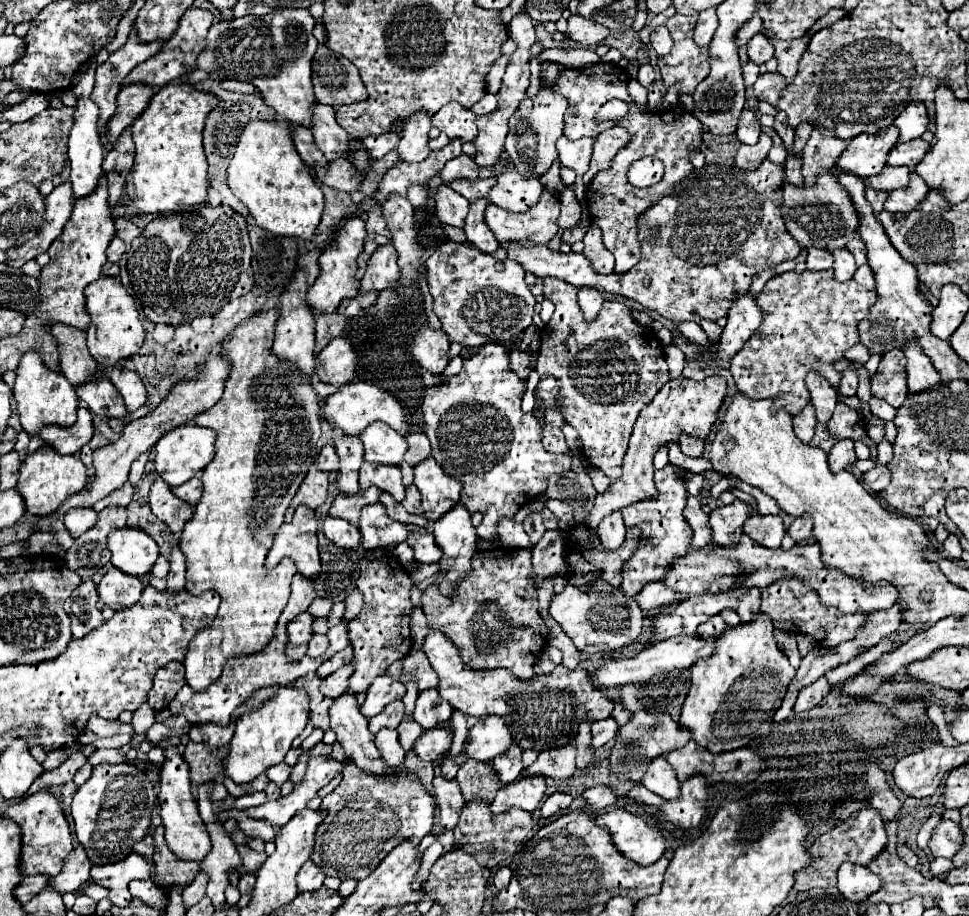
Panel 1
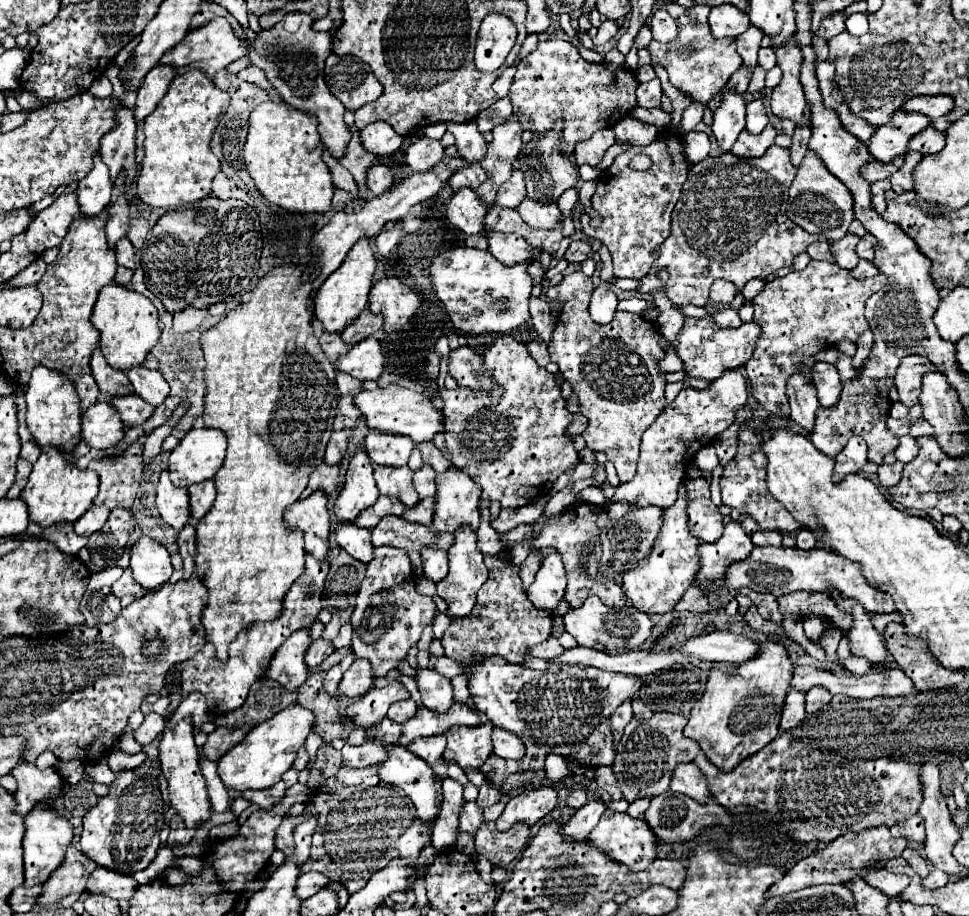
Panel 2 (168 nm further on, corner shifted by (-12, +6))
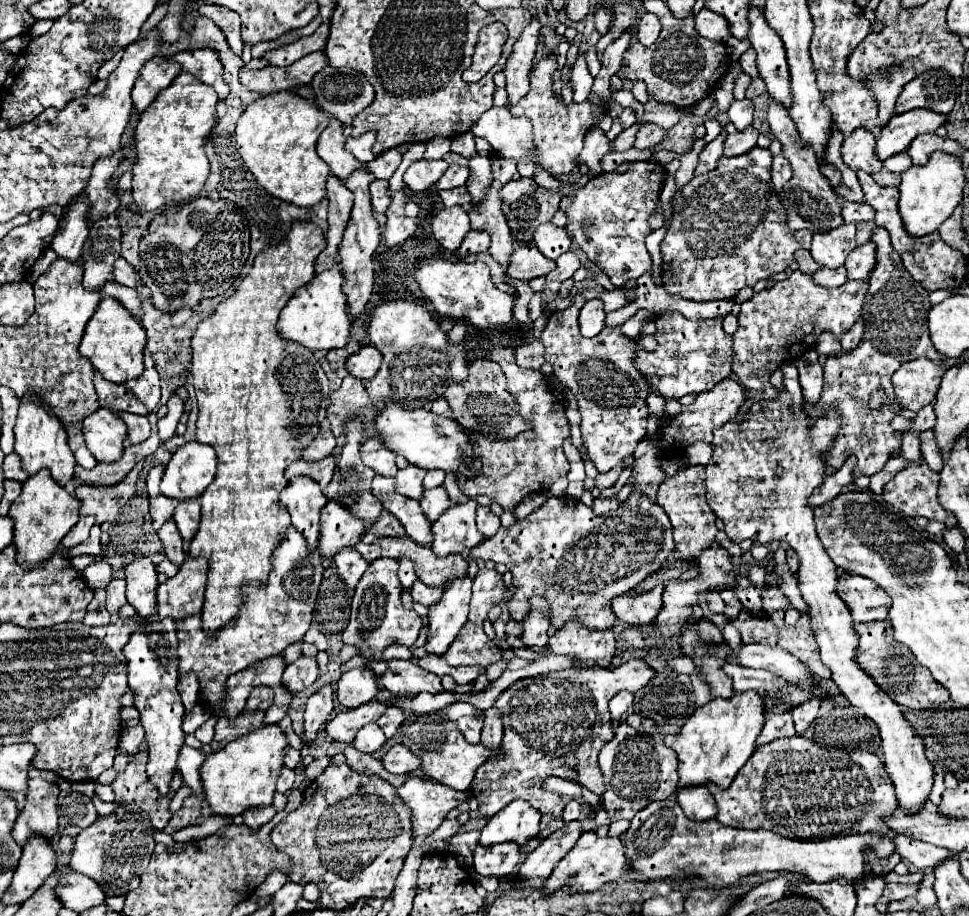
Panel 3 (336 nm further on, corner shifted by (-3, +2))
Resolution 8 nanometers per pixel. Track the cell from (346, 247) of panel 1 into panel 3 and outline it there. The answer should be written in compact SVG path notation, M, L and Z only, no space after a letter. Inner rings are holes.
M341 265L323 271L313 277L313 281L291 297L291 301L281 311L281 317L277 321L277 333L283 339L295 341L303 345L305 349L315 351L329 351L345 347L349 341L349 329L351 329L351 315L347 309L347 299L343 293L343 273Z

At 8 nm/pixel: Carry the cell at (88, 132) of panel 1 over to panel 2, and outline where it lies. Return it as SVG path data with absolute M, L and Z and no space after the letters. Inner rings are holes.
M94 153L92 161L94 161L92 171L78 183L80 211L90 217L100 213L110 203L110 195L112 195L112 187L114 187L108 167L104 165L100 153Z

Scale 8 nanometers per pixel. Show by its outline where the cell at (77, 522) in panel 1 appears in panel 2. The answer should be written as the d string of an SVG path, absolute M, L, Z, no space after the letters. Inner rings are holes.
M90 507L80 519L74 521L74 531L78 535L92 535L94 531L100 531L104 527L104 523L108 521L110 509L106 507Z

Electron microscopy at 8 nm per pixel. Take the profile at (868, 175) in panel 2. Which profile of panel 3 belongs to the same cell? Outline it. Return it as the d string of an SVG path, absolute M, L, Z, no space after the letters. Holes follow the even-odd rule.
M855 129L849 137L845 137L845 141L843 141L843 145L841 145L841 157L843 157L843 161L853 169L853 171L859 171L859 169L863 169L863 171L867 171L867 173L877 173L881 167L883 167L883 163L875 157L875 135L873 133L869 133L867 129Z

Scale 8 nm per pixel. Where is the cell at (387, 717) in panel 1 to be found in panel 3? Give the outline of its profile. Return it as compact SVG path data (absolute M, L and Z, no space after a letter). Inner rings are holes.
M389 705L387 711L379 717L377 725L383 729L385 737L389 739L389 737L393 737L393 733L397 733L397 727L401 725L401 721L405 721L405 713L403 713L399 707Z

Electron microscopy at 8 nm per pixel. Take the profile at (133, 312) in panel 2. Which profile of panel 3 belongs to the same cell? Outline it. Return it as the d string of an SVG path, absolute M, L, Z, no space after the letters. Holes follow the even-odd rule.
M111 297L101 299L95 315L87 323L79 353L91 361L91 365L111 383L125 383L143 373L143 349L145 349L145 329L141 323L117 301Z

